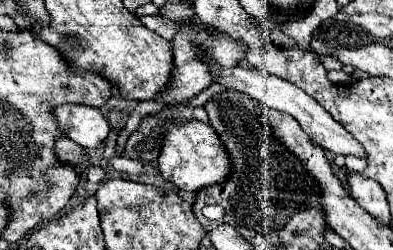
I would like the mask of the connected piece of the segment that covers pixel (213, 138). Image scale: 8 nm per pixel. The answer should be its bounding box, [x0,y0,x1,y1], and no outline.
[157,120,229,192]

